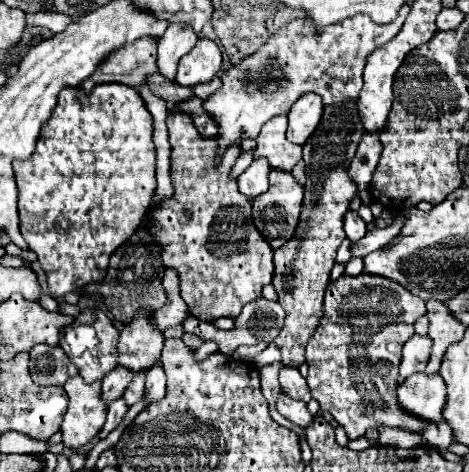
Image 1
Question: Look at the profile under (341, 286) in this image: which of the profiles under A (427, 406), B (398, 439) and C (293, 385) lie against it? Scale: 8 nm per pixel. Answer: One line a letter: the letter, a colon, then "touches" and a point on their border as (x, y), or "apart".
A: touches (406, 410)
B: touches (400, 428)
C: touches (308, 389)

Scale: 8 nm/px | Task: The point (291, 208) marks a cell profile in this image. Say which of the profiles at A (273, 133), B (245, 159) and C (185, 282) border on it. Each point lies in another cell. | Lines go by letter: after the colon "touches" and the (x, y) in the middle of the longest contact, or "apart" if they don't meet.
A: touches (280, 169)
B: apart
C: touches (258, 229)

